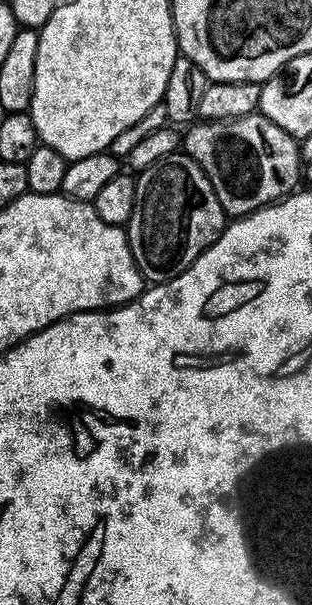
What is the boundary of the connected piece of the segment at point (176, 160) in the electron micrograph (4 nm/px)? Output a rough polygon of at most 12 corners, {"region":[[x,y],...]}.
{"region":[[183,152],[139,171],[126,227],[136,269],[171,282],[222,229]]}

